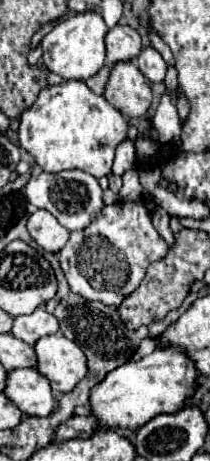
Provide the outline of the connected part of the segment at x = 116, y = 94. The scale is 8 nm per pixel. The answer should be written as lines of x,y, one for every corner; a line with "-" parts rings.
133,61
115,63
103,97
129,119
139,119
151,105
149,81

